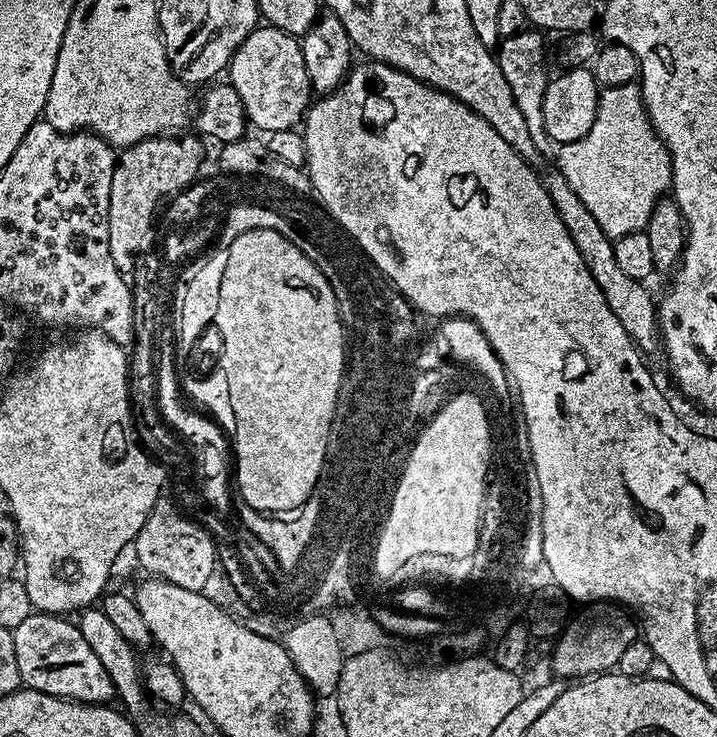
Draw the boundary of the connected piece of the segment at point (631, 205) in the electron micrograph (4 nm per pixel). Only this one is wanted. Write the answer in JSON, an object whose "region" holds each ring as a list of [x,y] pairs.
{"region":[[[635,83],[605,87],[594,126],[578,142],[559,145],[557,152],[555,167],[590,210],[594,222],[613,238],[644,230],[655,204],[672,186],[672,155],[652,129]]]}

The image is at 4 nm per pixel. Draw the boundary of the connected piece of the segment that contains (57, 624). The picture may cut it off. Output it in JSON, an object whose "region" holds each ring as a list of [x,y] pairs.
{"region":[[[33,611],[22,626],[12,629],[22,685],[33,692],[59,696],[61,700],[107,705],[114,696],[110,674],[106,674],[102,662],[94,655],[94,650],[90,650],[86,638],[82,638],[79,627],[68,620],[71,619],[60,614]]]}

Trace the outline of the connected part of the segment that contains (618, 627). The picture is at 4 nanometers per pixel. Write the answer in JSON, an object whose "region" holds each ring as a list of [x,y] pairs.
{"region":[[[592,602],[585,608],[588,609],[581,616],[573,615],[569,619],[566,627],[554,640],[556,649],[552,652],[551,675],[565,682],[576,682],[581,678],[613,671],[630,642],[638,639],[637,621],[619,603]]]}

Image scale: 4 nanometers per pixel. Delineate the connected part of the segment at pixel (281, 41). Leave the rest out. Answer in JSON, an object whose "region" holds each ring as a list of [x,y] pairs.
{"region":[[[269,24],[259,25],[232,55],[228,82],[238,91],[245,119],[263,132],[293,130],[312,104],[313,91],[297,37]]]}

